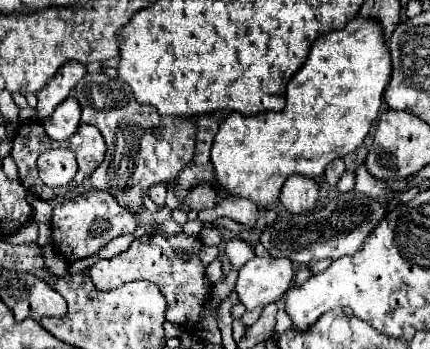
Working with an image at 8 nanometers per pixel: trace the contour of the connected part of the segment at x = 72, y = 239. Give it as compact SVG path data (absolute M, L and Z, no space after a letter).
M92 189L74 199L68 199L56 205L52 215L52 243L56 251L68 261L90 257L98 253L114 237L134 233L134 229L136 229L136 215L120 207L108 191Z

